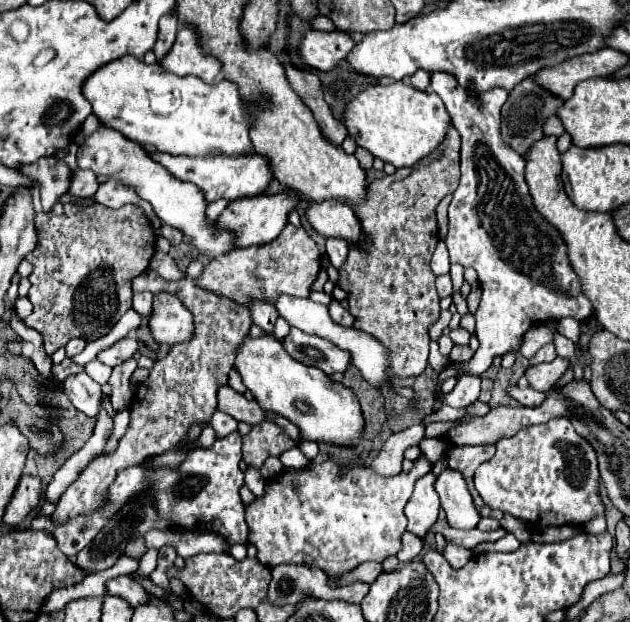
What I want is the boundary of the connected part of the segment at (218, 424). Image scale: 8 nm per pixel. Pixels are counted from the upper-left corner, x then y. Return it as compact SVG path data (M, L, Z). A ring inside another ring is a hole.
M215 412L215 416L211 418L211 428L215 430L215 438L225 438L237 430L237 420L223 412Z

